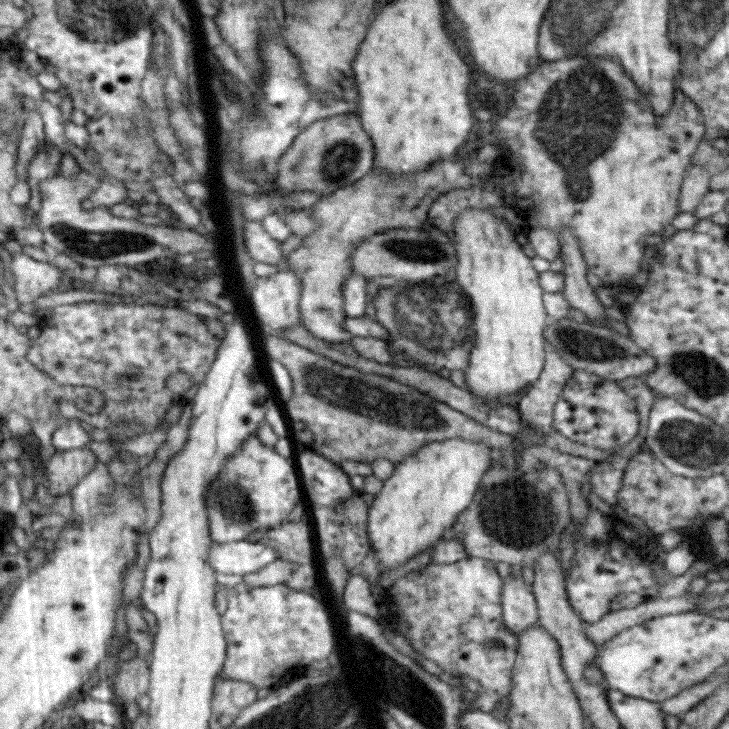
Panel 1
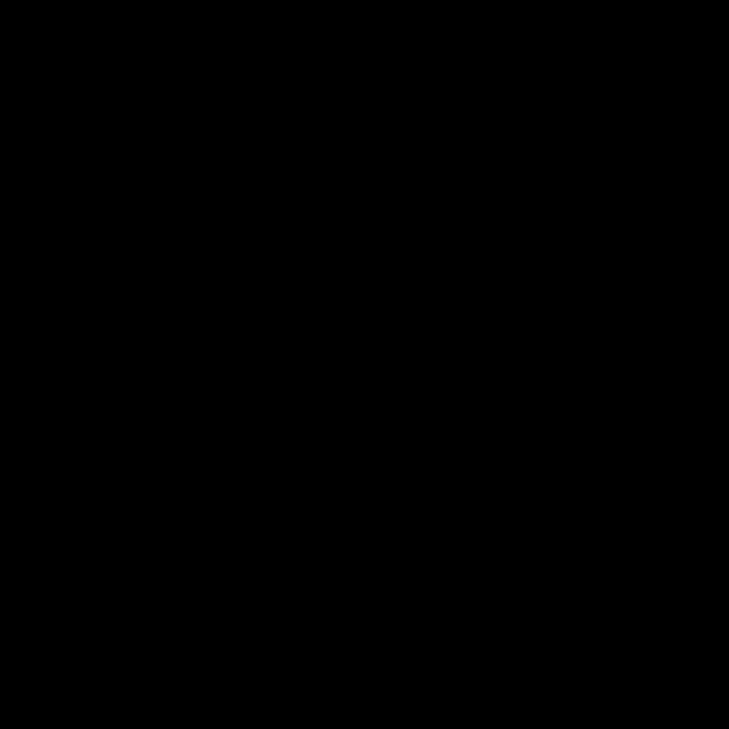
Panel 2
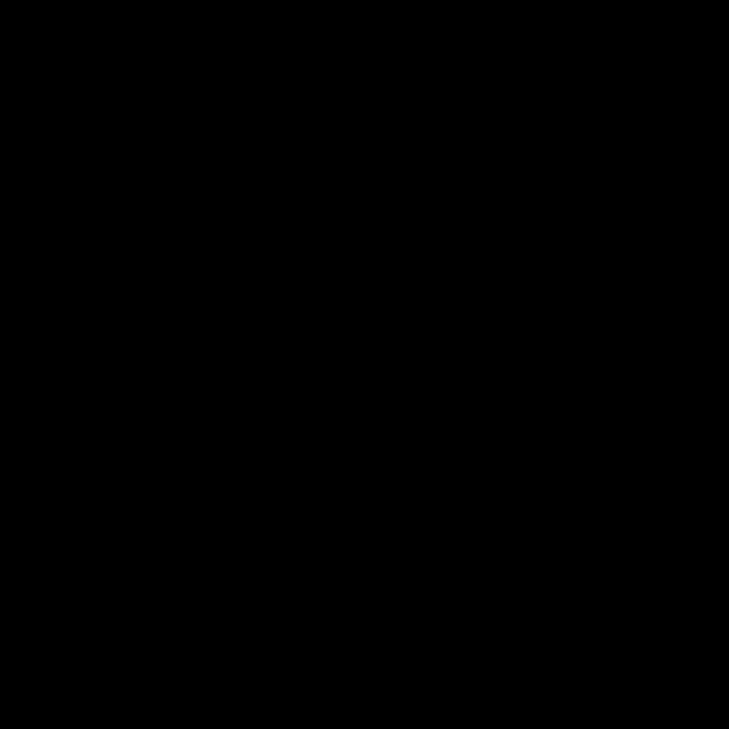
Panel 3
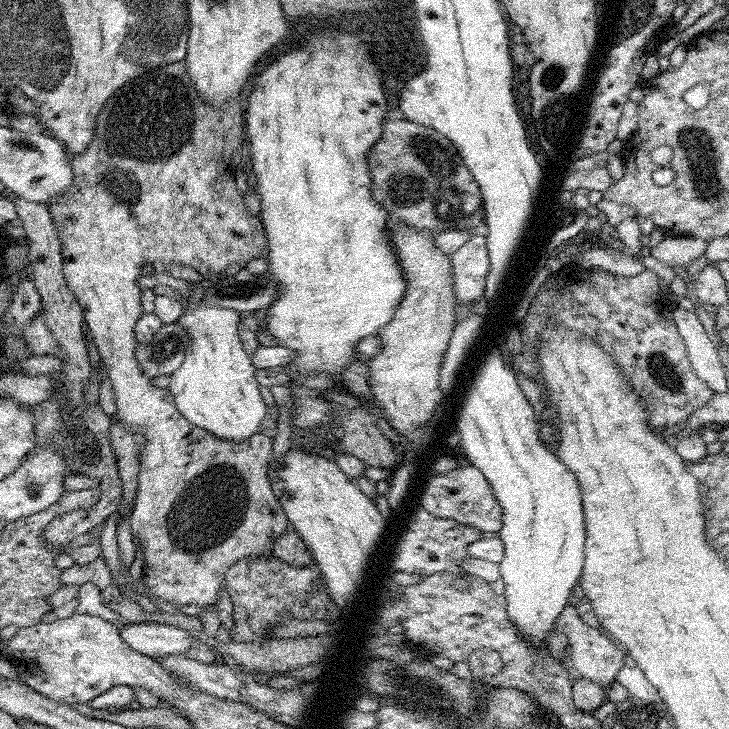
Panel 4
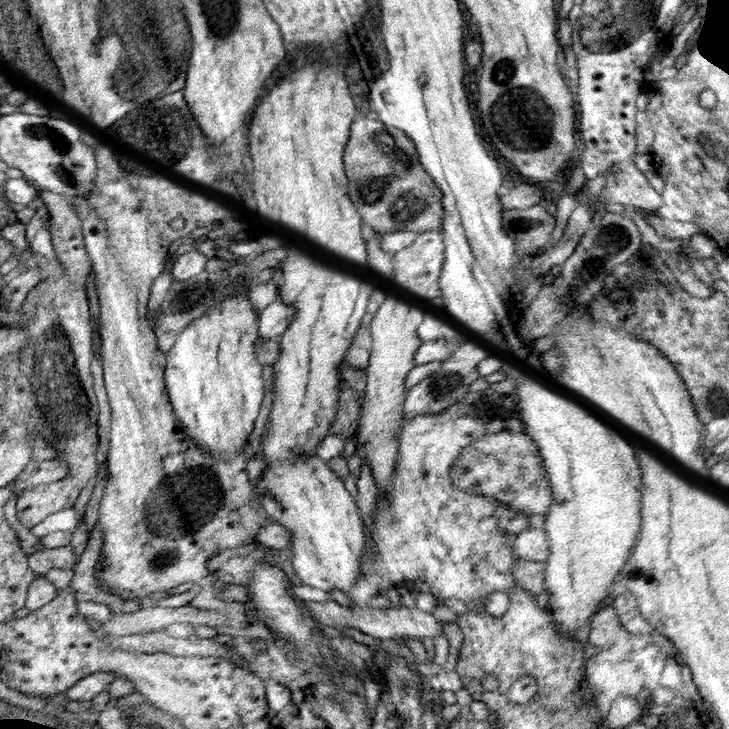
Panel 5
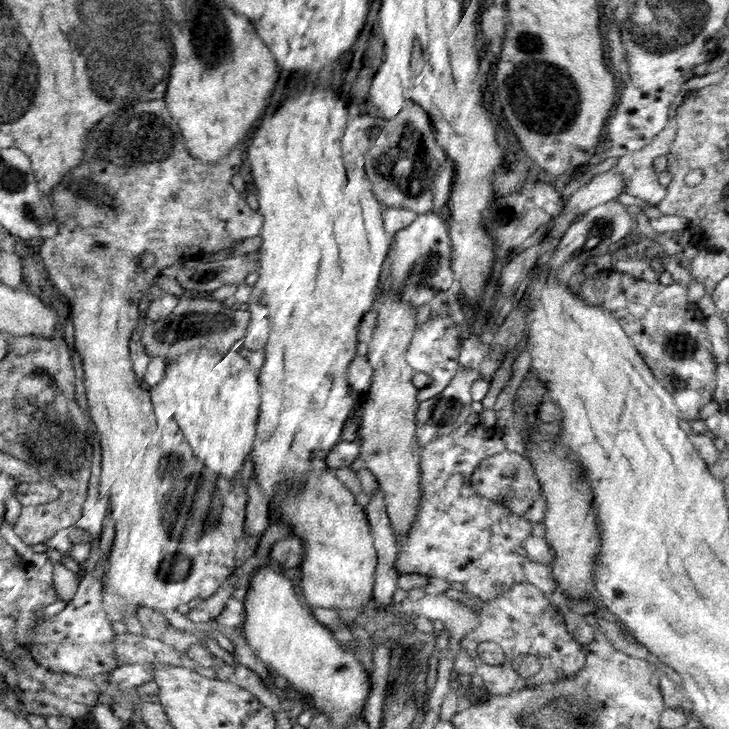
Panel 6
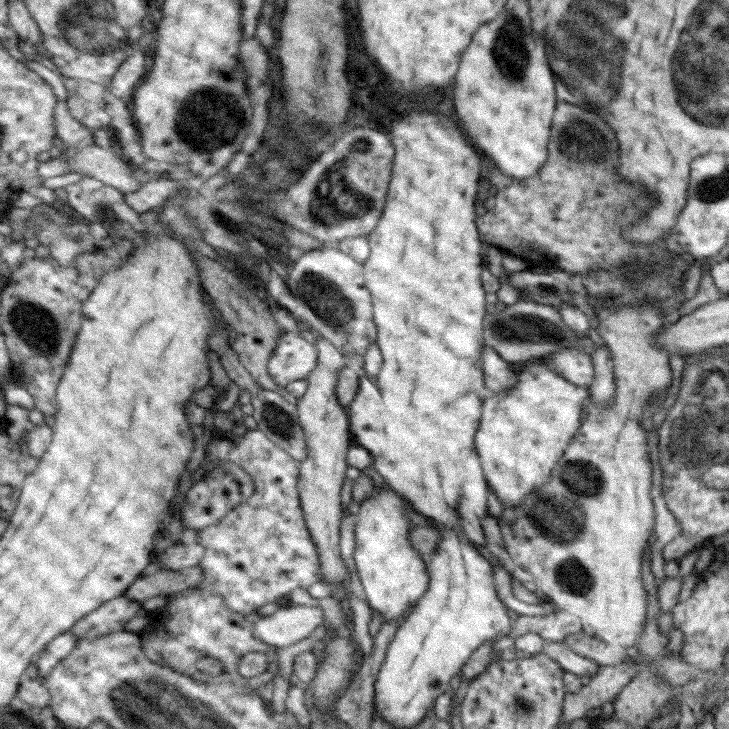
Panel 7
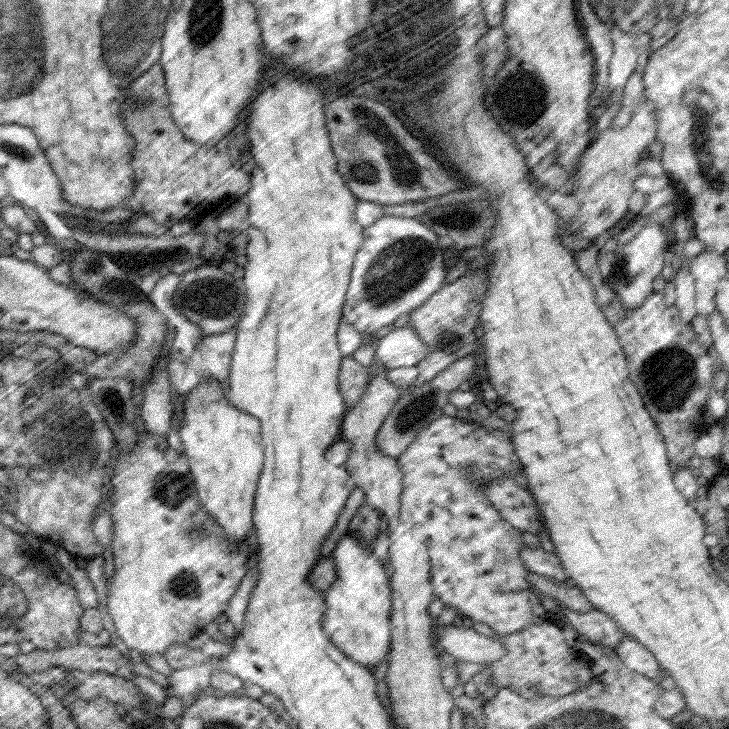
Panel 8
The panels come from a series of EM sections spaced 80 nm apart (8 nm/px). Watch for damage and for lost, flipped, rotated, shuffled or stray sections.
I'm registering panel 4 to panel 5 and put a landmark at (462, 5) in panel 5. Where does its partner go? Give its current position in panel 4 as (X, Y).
(509, 9)

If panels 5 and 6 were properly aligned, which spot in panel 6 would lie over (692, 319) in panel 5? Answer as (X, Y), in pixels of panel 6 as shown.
(647, 303)

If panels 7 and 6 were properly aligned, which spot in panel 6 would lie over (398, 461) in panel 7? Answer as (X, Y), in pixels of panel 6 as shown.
(306, 462)

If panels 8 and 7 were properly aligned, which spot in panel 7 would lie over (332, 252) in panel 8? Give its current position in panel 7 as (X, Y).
(394, 287)

